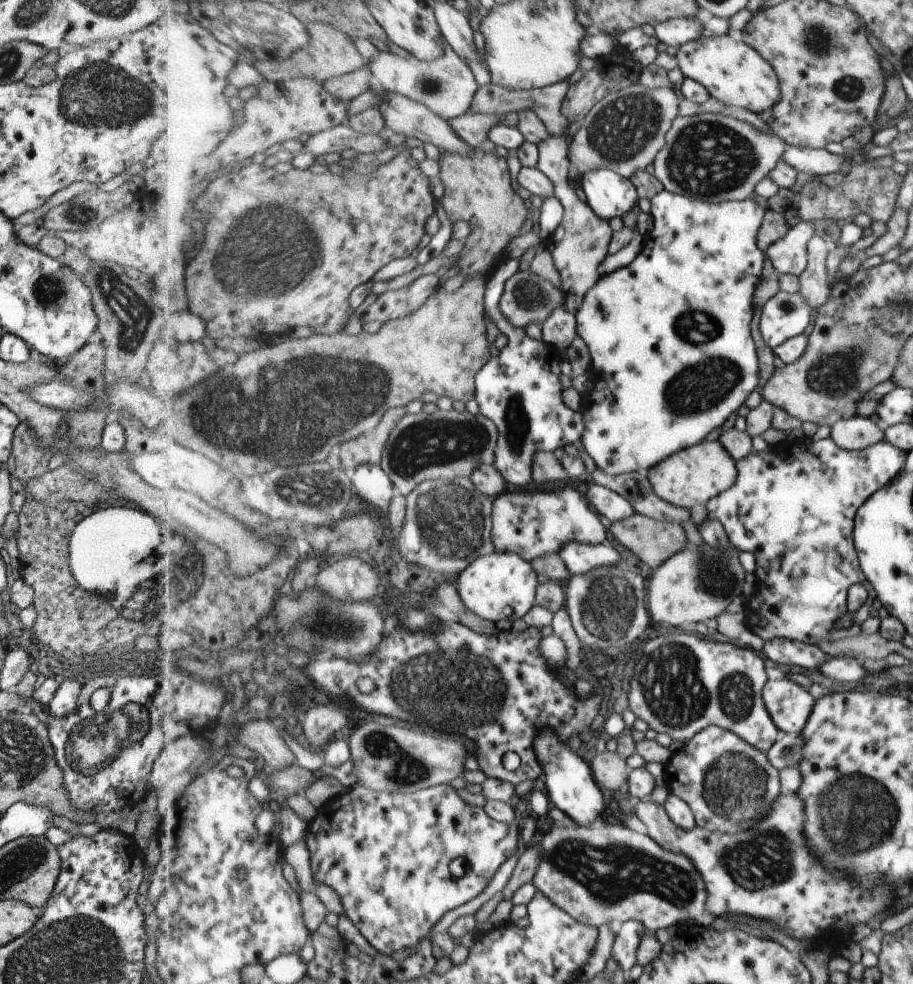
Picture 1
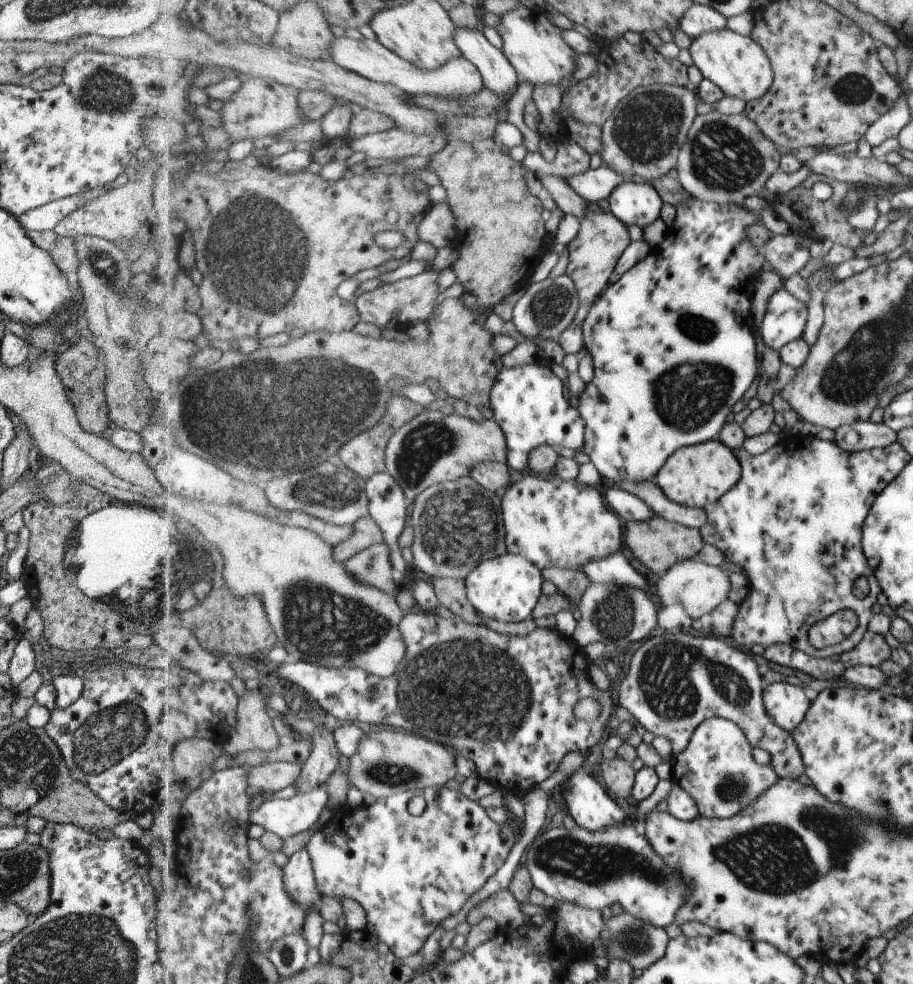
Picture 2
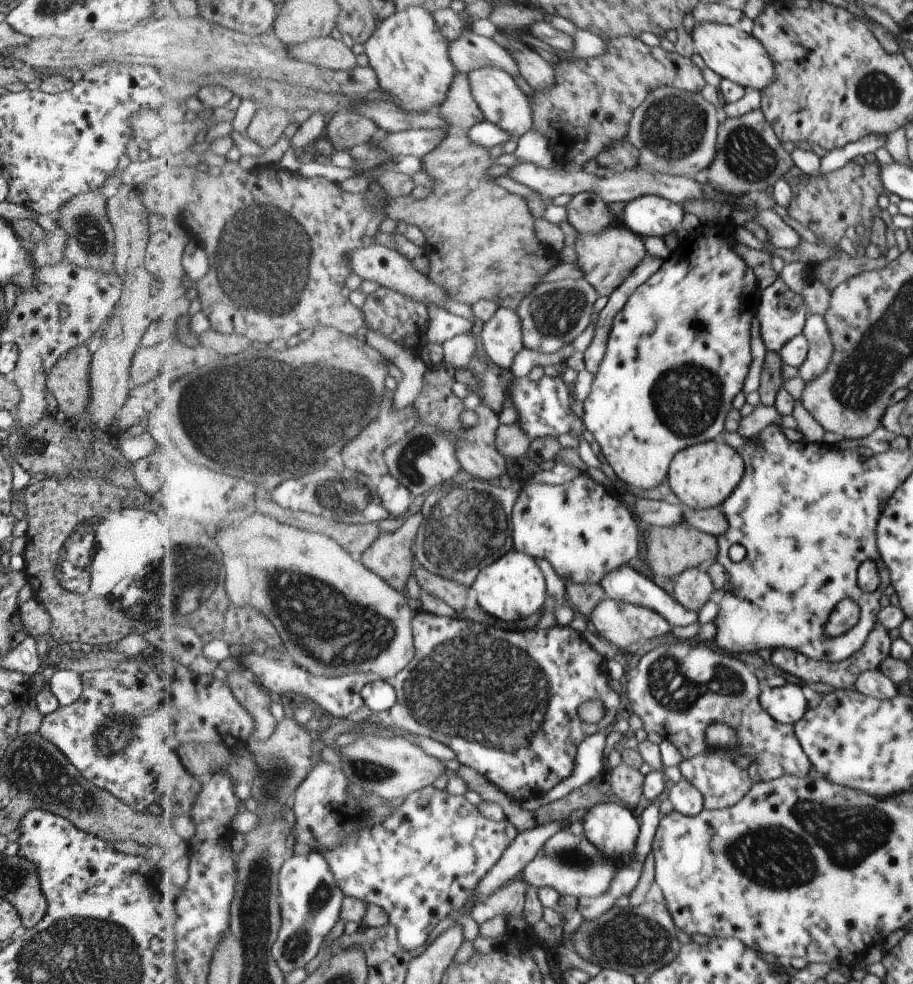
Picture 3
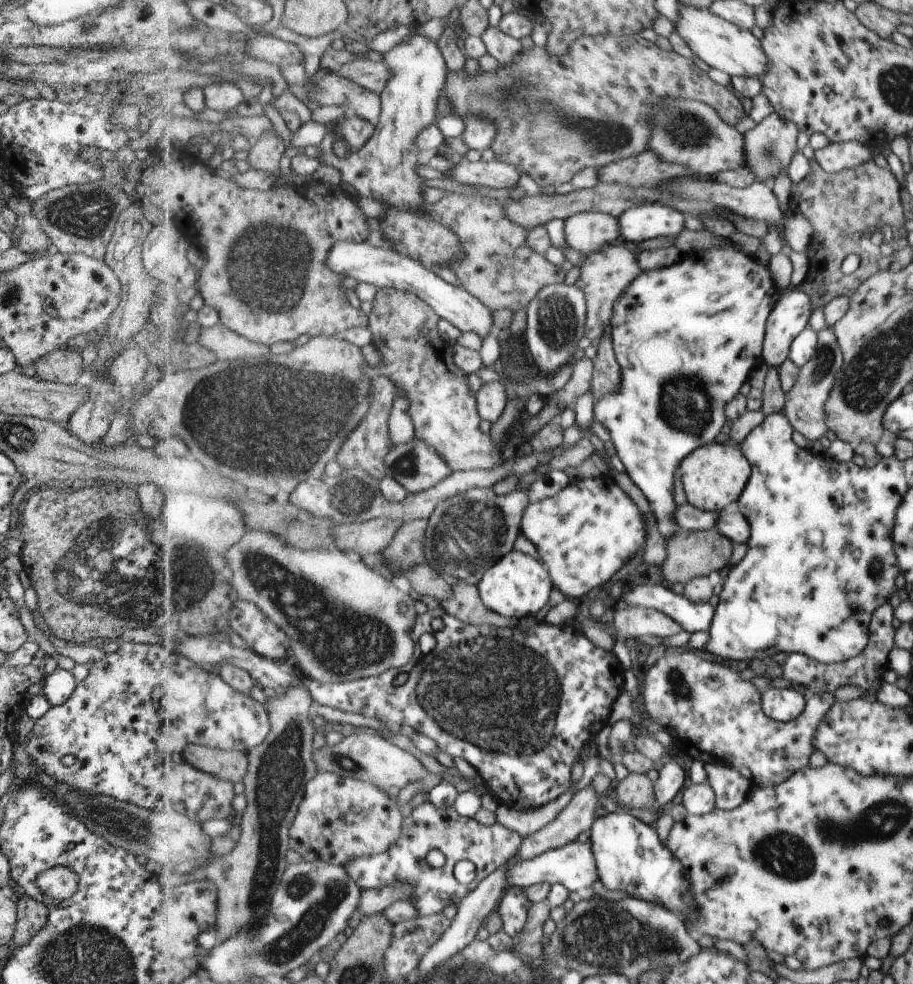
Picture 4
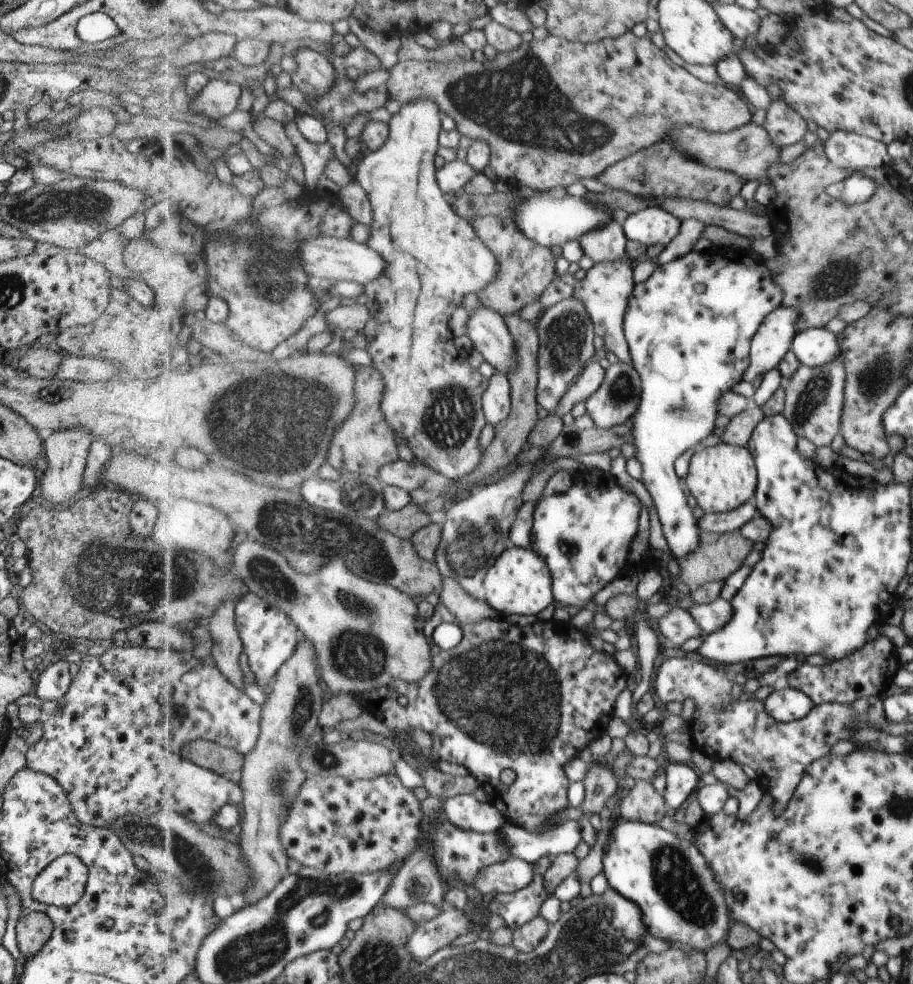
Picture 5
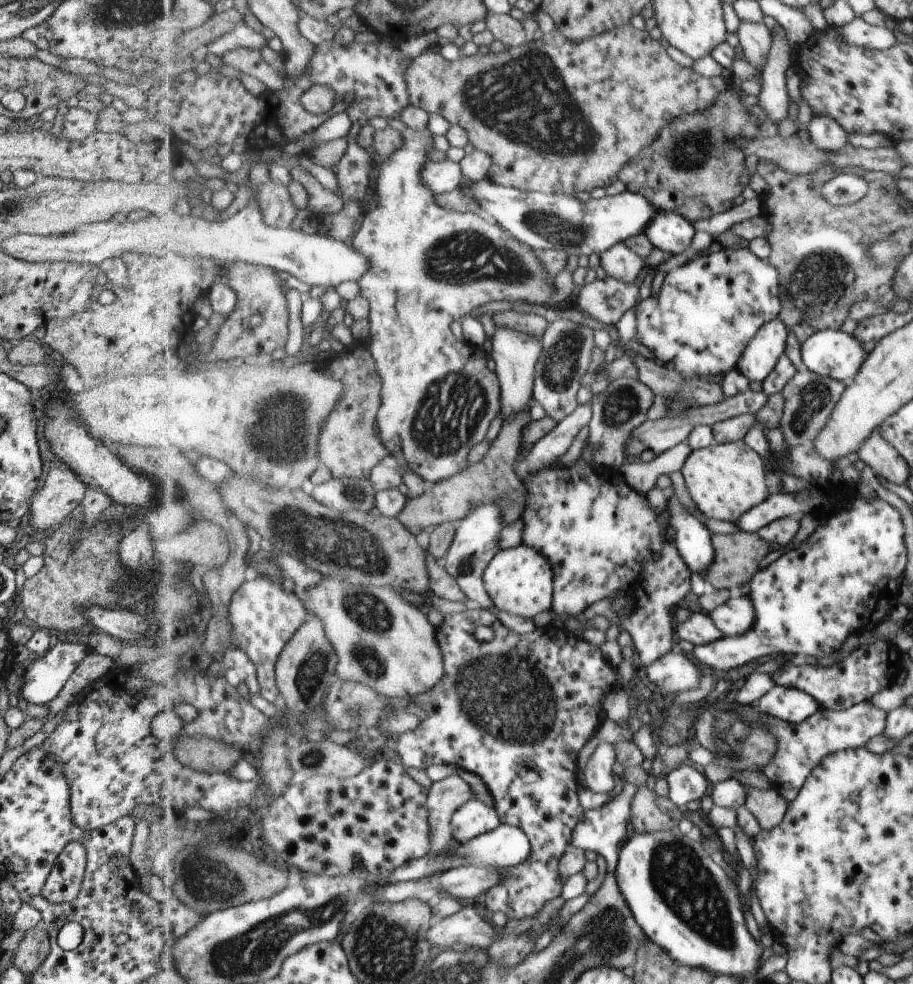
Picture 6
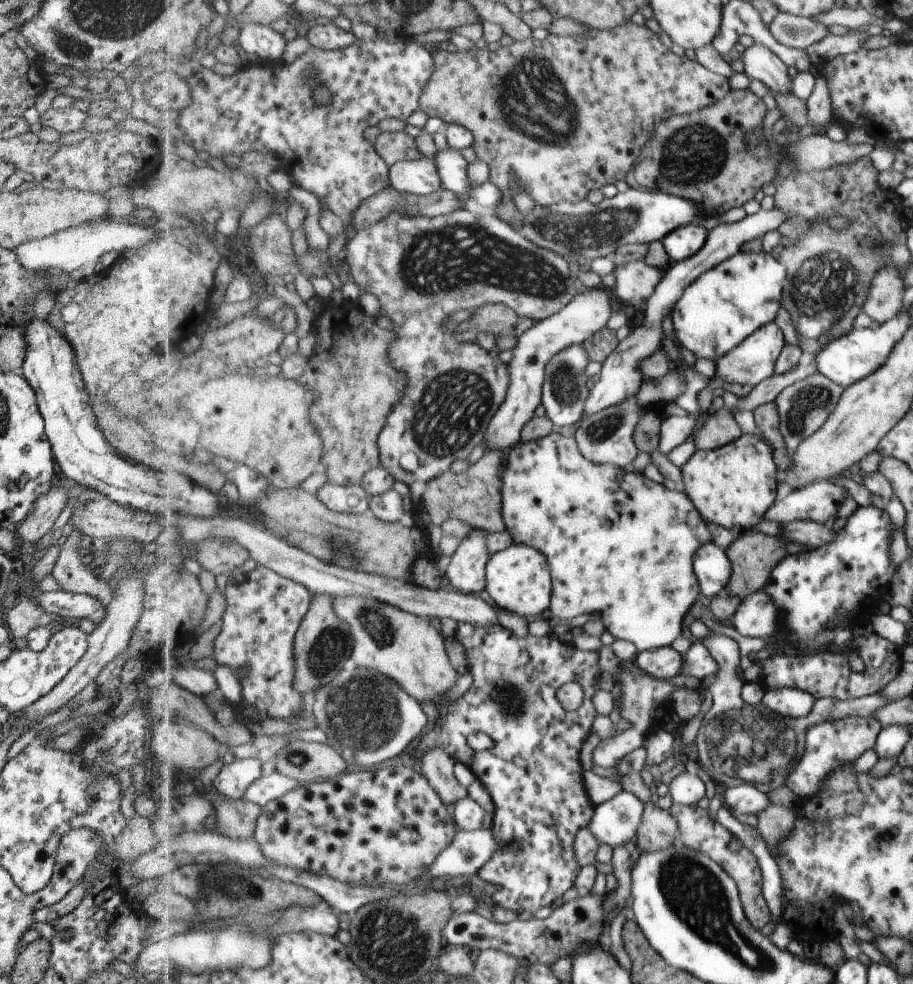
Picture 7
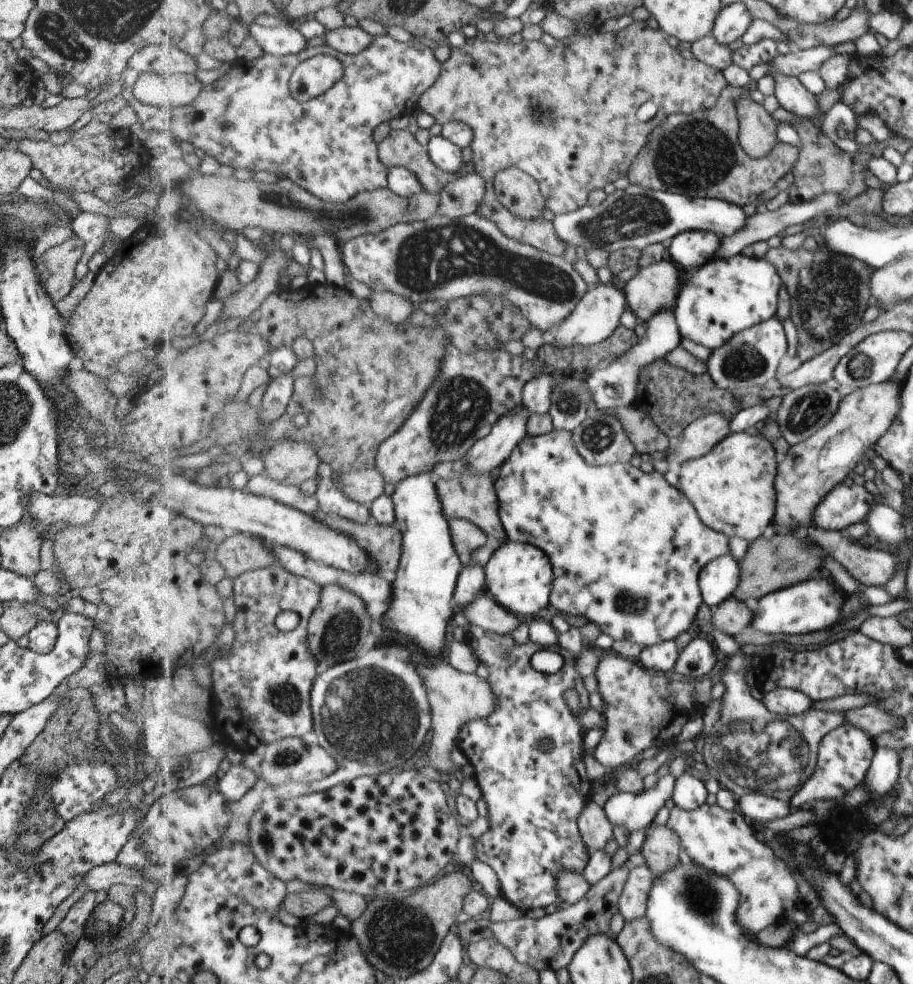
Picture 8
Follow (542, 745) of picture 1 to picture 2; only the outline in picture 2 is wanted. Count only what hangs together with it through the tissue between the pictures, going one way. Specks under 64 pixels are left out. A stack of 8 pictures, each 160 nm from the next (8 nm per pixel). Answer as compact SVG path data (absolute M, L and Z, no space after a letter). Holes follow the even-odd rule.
M584 766L562 787L570 813L578 825L597 833L628 822L626 810Z

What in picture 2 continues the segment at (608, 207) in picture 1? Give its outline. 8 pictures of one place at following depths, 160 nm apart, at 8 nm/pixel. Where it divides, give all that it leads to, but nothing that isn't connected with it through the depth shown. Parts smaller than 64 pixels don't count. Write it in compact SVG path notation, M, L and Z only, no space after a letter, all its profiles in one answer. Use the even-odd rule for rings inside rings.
M639 179L620 185L610 199L612 212L622 222L644 228L663 218L667 203L652 183Z

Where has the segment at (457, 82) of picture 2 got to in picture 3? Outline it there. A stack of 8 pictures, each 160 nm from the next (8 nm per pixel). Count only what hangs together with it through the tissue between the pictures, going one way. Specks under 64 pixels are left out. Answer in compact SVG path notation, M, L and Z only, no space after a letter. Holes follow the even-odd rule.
M472 24L467 26L460 40L452 43L452 60L457 71L464 74L471 75L476 70L493 67L522 77L522 66L516 62L516 58L496 40L474 32ZM332 36L308 40L304 44L291 44L290 54L302 62L334 71L350 72L359 66L354 50Z

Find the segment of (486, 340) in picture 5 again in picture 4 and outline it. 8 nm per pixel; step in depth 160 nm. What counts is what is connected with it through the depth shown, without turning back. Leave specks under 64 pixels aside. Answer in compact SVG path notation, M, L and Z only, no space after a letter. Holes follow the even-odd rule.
M350 241L336 246L330 254L328 264L360 283L373 284L380 289L396 289L403 293L418 294L424 302L430 304L442 319L450 320L462 332L475 332L486 338L494 326L494 312L482 300L478 300L464 287L455 286L443 280L438 273L430 270L424 262L402 254L393 248L373 246L369 241Z

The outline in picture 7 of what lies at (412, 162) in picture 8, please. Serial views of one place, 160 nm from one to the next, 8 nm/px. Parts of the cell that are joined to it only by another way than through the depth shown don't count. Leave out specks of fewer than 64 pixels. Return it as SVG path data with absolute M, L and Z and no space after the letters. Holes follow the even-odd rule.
M406 132L382 133L376 143L379 154L392 168L402 161L414 161L425 159L420 152L416 138L412 138Z

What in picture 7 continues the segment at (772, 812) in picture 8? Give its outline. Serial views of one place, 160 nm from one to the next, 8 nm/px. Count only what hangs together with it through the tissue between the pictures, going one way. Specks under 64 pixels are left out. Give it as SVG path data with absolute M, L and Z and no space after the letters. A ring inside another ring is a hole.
M745 783L742 786L730 786L722 790L724 805L738 814L762 814L772 806L772 800L758 786Z

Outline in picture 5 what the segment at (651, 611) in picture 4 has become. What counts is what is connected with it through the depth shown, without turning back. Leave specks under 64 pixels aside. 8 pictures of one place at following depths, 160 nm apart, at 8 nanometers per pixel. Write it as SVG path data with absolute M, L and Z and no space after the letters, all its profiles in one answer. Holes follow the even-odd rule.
M673 607L668 614L659 619L660 634L665 641L675 646L684 646L692 638L700 638L704 633L702 626L688 609Z

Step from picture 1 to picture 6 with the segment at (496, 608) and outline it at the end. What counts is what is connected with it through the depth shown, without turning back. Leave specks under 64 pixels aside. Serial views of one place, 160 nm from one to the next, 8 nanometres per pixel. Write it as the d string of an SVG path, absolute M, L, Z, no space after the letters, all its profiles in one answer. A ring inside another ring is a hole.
M524 543L518 548L502 549L485 573L485 581L495 606L501 611L527 619L542 612L553 613L555 604L555 567L547 556Z

